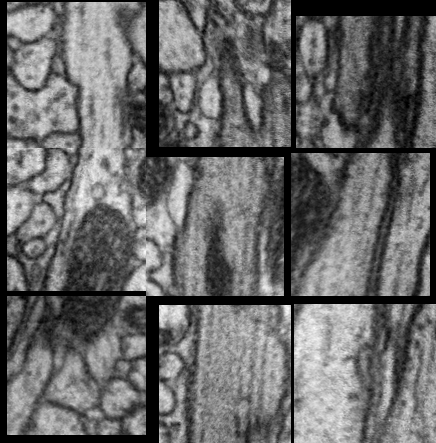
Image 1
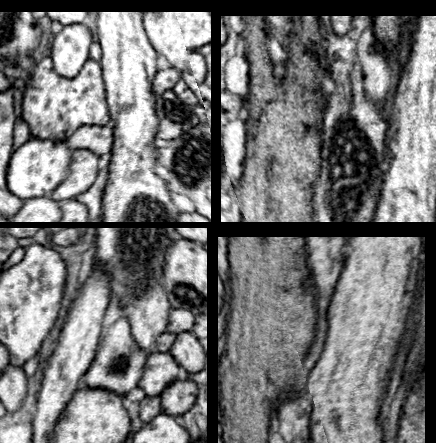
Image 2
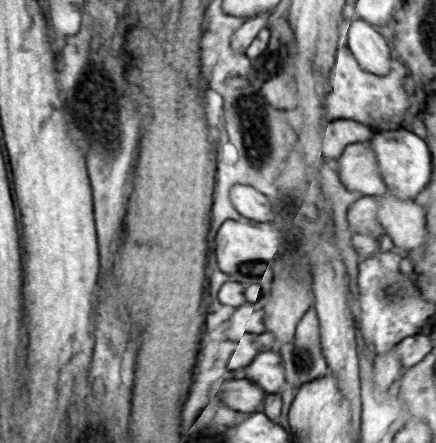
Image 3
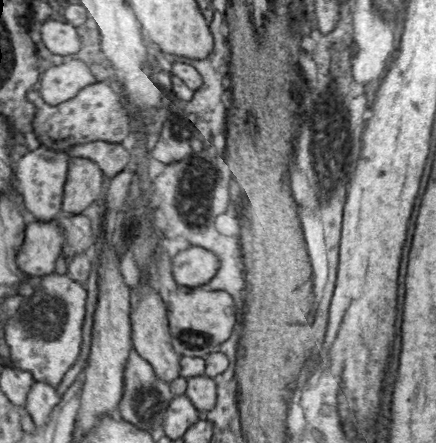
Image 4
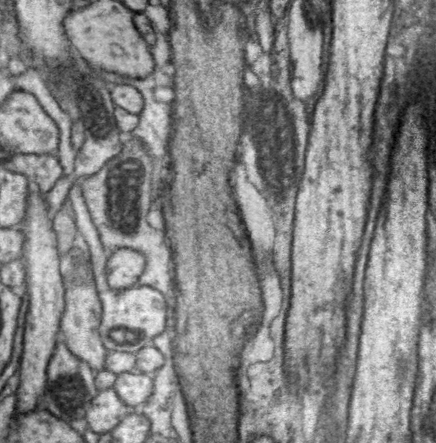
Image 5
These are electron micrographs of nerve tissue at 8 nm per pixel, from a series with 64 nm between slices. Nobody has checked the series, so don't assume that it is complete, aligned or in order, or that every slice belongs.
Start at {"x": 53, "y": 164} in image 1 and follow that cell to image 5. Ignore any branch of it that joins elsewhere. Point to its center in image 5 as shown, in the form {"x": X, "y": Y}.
{"x": 12, "y": 188}

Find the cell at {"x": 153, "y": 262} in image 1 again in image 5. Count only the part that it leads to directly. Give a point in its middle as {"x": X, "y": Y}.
{"x": 123, "y": 269}

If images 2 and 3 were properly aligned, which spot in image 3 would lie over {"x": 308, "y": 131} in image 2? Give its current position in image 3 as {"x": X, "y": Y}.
{"x": 138, "y": 86}

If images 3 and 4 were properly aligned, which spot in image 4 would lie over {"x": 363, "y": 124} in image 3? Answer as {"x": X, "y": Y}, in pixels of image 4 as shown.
{"x": 78, "y": 145}

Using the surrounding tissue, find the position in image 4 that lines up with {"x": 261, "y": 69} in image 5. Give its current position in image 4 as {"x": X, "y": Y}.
{"x": 316, "y": 44}

